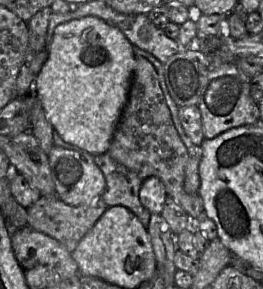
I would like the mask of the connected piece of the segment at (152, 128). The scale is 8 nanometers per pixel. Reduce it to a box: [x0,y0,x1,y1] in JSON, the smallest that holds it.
[107,57,205,220]

